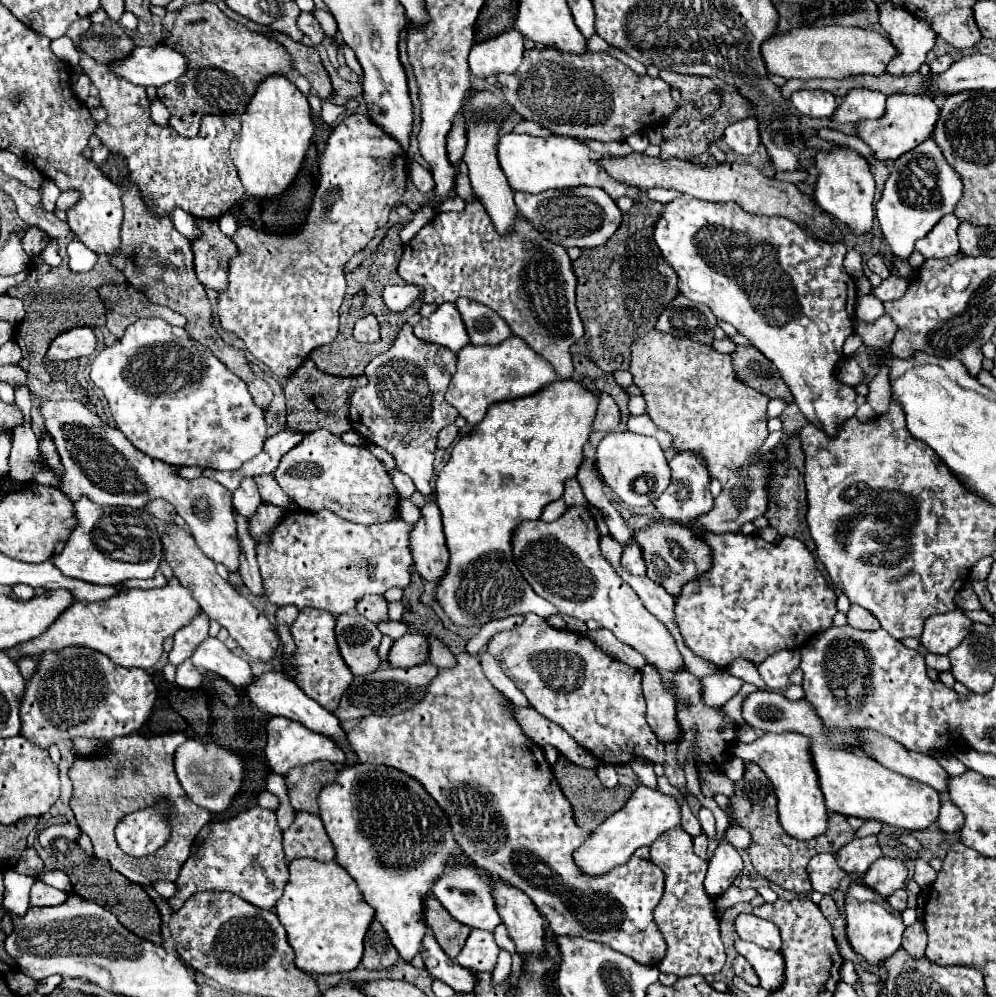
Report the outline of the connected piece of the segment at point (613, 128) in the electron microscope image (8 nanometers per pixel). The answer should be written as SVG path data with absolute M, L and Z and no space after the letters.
M527 50L523 54L523 62L515 74L497 76L505 100L517 114L525 120L537 122L543 128L551 130L557 136L573 136L573 138L589 138L599 142L623 142L627 136L647 130L665 122L665 116L677 110L677 104L671 98L671 86L661 78L651 76L637 76L629 66L613 58L609 52L595 52L595 54L569 54L561 50Z

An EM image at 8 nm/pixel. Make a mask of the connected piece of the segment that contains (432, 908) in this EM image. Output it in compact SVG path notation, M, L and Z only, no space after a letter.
M433 896L425 898L425 922L433 930L439 946L443 948L443 952L449 958L455 958L461 952L461 948L471 932L469 926L451 918L447 914L447 910Z

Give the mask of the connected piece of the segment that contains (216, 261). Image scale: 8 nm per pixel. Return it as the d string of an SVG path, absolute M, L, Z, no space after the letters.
M195 218L197 226L201 226L201 238L195 238L191 242L193 254L195 254L195 274L201 280L203 286L213 288L213 290L223 290L227 284L227 262L237 254L237 246L233 244L231 238L227 238L221 230L219 230L219 222L215 218Z

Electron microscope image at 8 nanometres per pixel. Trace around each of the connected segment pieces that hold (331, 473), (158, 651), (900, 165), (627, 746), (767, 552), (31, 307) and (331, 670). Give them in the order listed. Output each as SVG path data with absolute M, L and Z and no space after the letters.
M329 430L309 432L303 442L281 458L273 476L283 492L303 510L327 508L355 524L379 524L397 518L399 496L383 464L365 446L343 444Z
M169 578L167 586L157 590L123 590L105 602L75 602L69 606L39 638L23 642L7 650L9 658L39 656L45 650L61 650L63 646L87 646L109 656L115 664L131 668L151 668L163 654L163 640L201 614L195 598L177 578Z
M933 138L925 140L923 144L915 146L913 150L905 152L901 158L895 160L895 164L893 164L895 172L891 172L891 176L889 176L889 180L887 180L887 184L885 184L883 196L881 196L881 200L879 200L877 206L875 206L875 208L877 208L879 226L881 226L881 230L883 230L883 236L885 236L887 244L889 244L891 252L893 252L895 256L899 256L899 258L905 258L905 260L907 260L909 254L913 252L915 242L917 242L919 238L923 238L945 214L953 214L953 212L955 212L957 202L961 200L961 194L963 194L961 176L959 176L947 162L943 162L943 160L931 160L931 168L929 168L929 166L925 164L927 158L929 158L929 160L931 160L931 158L945 158L945 156L941 154L941 150L935 146L935 140L933 140Z
M527 614L519 628L495 634L487 644L487 652L503 664L505 674L541 716L561 726L595 758L613 766L627 764L633 758L647 758L655 764L665 762L665 748L655 740L646 721L641 672L609 658L583 634L555 630L545 618Z
M735 532L735 534L693 534L693 536L701 538L701 542L705 542L705 544L711 548L711 554L713 554L713 566L711 566L711 570L707 570L701 578L687 582L687 584L681 588L681 594L677 594L677 598L675 598L675 622L677 622L677 628L679 628L681 636L683 636L685 646L687 646L693 654L697 654L699 658L711 662L711 664L713 664L715 668L719 668L719 670L727 668L727 666L729 666L733 660L737 660L737 658L749 660L751 664L759 666L767 656L775 654L777 650L799 648L799 646L803 646L811 636L821 634L821 632L825 632L827 628L831 628L833 616L837 614L837 604L835 604L835 602L837 602L837 594L835 594L833 588L827 584L827 580L823 578L823 574L817 570L813 554L805 548L805 544L803 544L801 540L797 540L797 538L781 538L779 542L769 544L769 542L765 542L763 538L759 538L757 534L745 536L745 534L739 534L739 532Z
M103 254L99 256L99 262L91 272L71 272L65 260L57 268L49 264L35 264L35 266L29 266L29 274L21 284L7 290L9 296L17 296L19 300L23 300L25 312L27 312L25 318L15 328L15 342L19 344L21 356L23 356L21 366L25 366L25 370L37 376L41 382L51 382L51 376L45 370L43 358L53 338L57 338L59 334L75 326L95 328L105 324L107 310L103 300L97 294L97 288L105 282L103 266L111 266L111 262Z
M317 608L301 610L291 626L291 634L297 644L297 652L293 660L297 662L297 670L299 670L299 688L329 712L337 710L337 702L341 702L341 694L345 694L349 682L353 680L351 670L347 668L347 664L339 654L333 628L335 628L335 616Z

